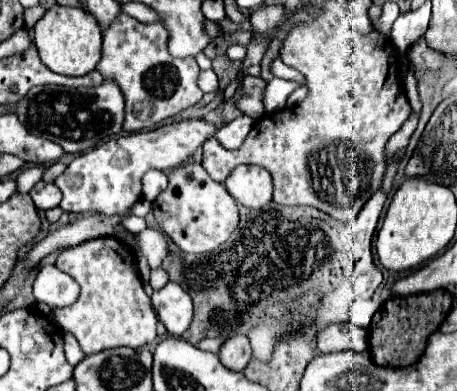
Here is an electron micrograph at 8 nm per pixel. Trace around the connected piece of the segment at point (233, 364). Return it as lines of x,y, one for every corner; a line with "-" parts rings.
240,334
228,338
228,340
220,346
218,358
220,358
220,362
222,362
228,370
242,372
242,370
246,368
246,364
250,362
250,358
252,358
252,350
250,350
248,338
246,338
246,336
240,336

